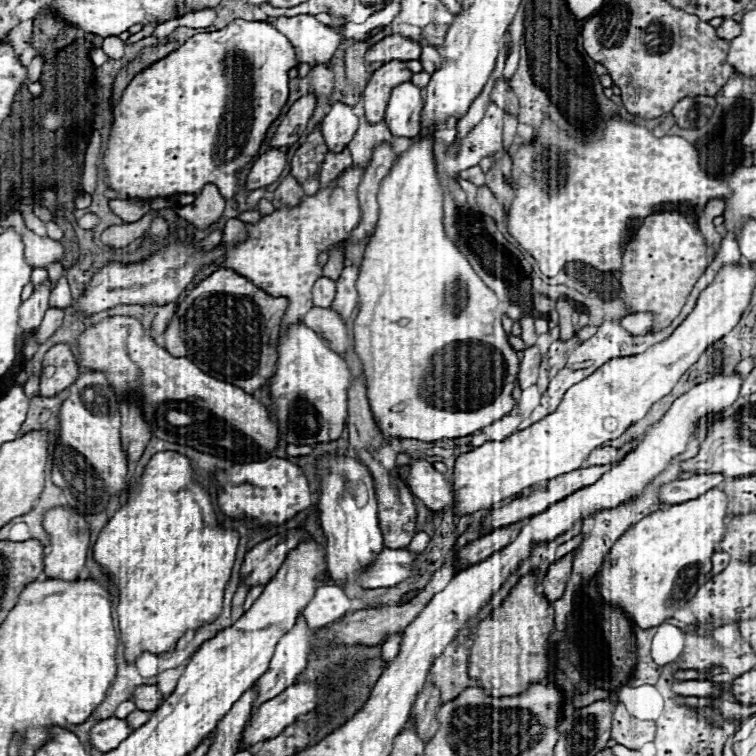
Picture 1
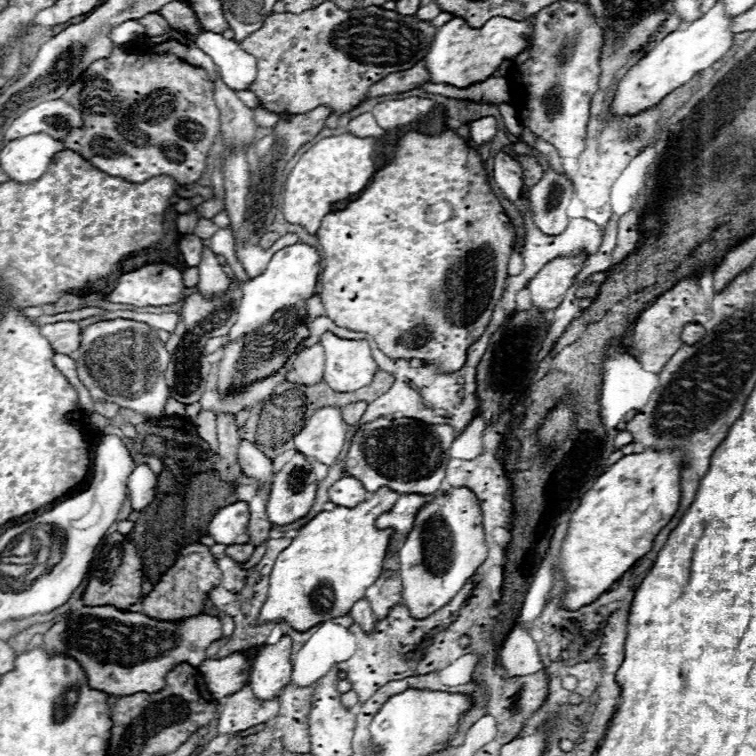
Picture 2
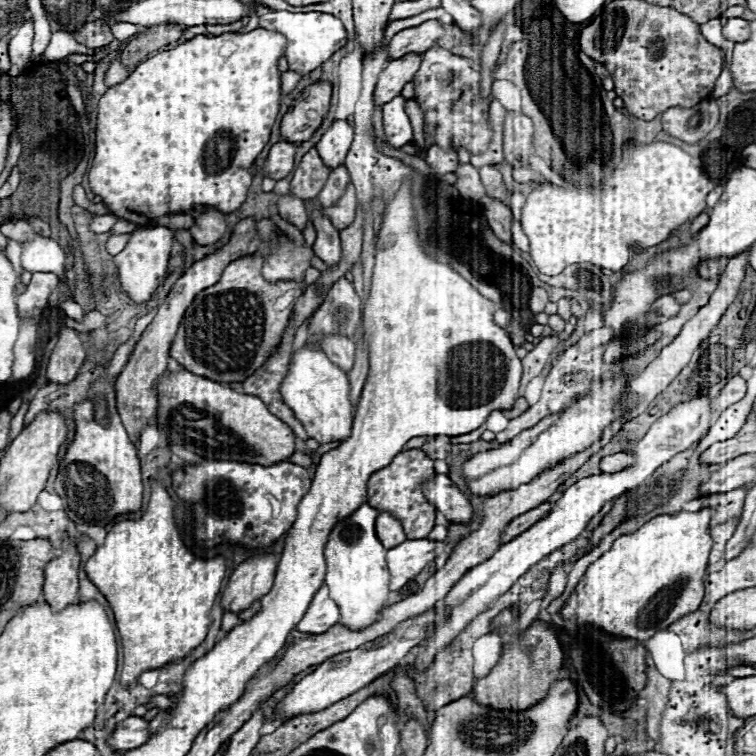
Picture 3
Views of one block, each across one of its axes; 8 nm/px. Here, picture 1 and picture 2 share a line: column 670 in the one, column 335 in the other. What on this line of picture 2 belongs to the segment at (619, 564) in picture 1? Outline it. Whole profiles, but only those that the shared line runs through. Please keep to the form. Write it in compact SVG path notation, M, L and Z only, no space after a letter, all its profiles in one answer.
M382 486L354 508L336 506L334 510L322 510L304 524L292 544L284 548L274 562L268 600L260 610L258 622L286 620L294 630L304 632L320 622L328 622L338 618L342 612L348 612L382 572L394 530L380 530L376 520L380 514L390 512L396 500L398 492Z

